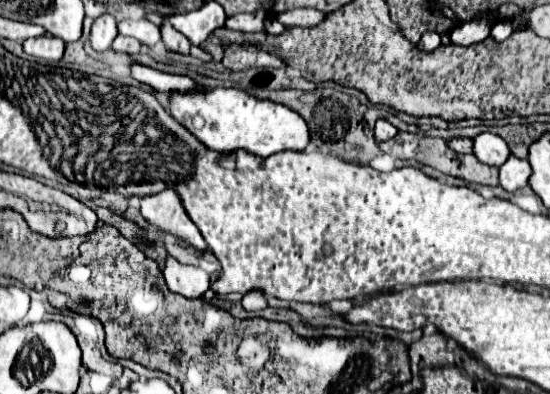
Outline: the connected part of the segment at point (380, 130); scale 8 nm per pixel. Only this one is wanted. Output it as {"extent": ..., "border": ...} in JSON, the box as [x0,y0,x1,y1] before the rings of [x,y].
{"extent":[374,119,398,143],"border":[[[378,119],[378,123],[376,123],[376,133],[374,133],[376,143],[388,141],[388,139],[392,139],[396,133],[398,133],[398,129],[396,129],[394,125],[390,125],[390,123],[384,121],[384,119]]]}

